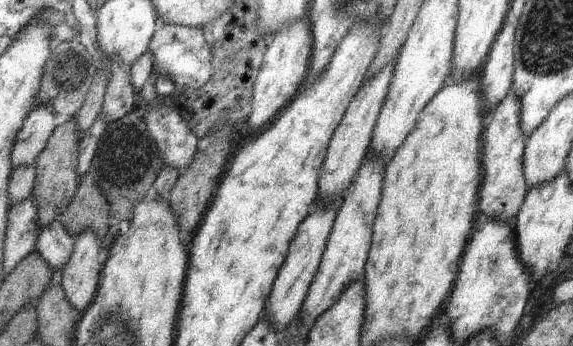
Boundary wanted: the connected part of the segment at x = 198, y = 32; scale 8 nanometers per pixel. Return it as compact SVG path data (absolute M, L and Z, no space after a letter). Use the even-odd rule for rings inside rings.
M165 23L151 38L148 50L153 56L154 70L158 76L168 76L175 84L176 90L169 97L158 97L166 105L173 105L175 96L180 96L186 89L197 89L213 78L212 62L214 57L208 48L204 32L199 27Z

